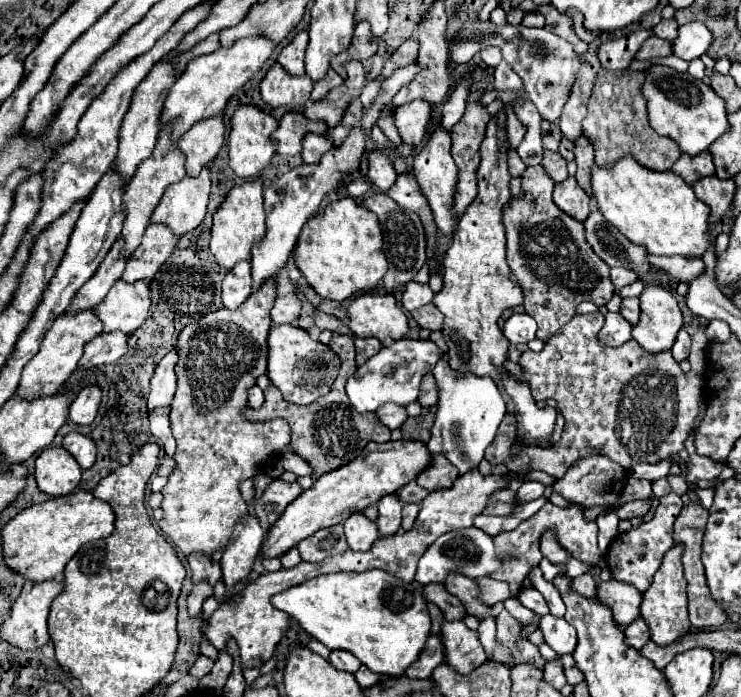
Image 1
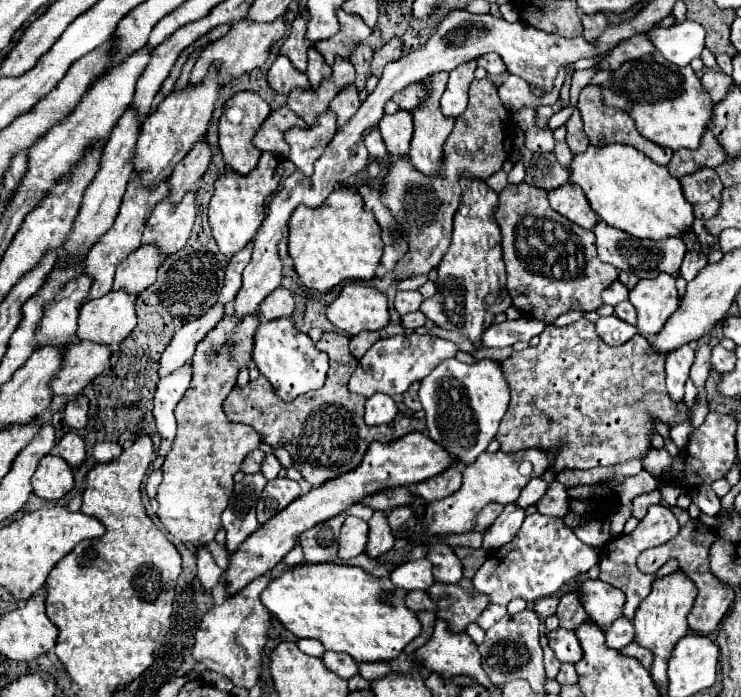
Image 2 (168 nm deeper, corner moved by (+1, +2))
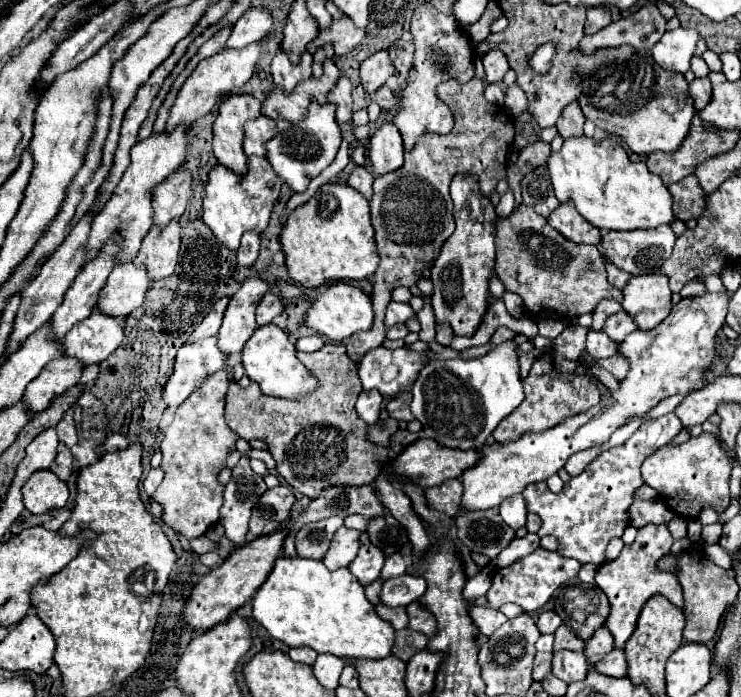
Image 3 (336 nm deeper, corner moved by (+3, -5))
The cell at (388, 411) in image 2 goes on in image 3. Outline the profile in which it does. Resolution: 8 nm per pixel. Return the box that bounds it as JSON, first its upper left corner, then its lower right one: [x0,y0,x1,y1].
[357,390,383,424]

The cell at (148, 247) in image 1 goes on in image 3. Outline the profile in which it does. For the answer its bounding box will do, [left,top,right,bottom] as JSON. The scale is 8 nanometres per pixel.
[97,264,149,318]

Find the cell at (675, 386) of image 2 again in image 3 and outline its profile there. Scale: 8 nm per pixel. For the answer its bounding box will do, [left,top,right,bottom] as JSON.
[521,412,683,566]

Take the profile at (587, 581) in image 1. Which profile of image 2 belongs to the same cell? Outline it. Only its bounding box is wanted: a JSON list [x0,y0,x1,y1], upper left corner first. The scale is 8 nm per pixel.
[555,593,589,631]

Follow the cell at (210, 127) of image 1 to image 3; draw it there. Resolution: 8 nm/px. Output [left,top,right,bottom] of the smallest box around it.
[153,168,193,226]

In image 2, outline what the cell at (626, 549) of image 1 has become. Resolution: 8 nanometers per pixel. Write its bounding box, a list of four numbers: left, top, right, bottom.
[599,505,679,621]

